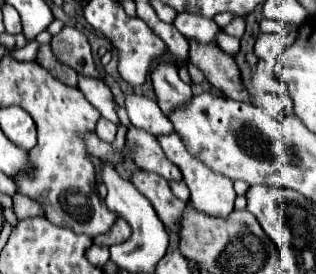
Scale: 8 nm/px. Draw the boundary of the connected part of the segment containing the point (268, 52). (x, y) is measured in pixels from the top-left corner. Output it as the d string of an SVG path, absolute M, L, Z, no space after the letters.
M296 28L288 30L286 36L278 36L278 34L260 34L256 44L254 44L254 54L258 60L264 60L264 62L272 62L276 64L278 58L282 56L282 52L294 42L296 38Z

